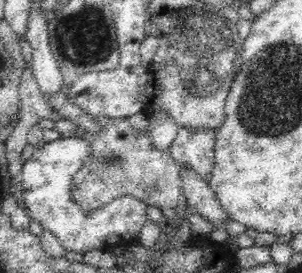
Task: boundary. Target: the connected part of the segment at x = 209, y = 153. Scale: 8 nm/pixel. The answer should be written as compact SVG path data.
M180 129L170 147L170 153L180 167L190 167L207 182L213 169L213 145L215 133L210 133L210 130L190 133L190 130Z

